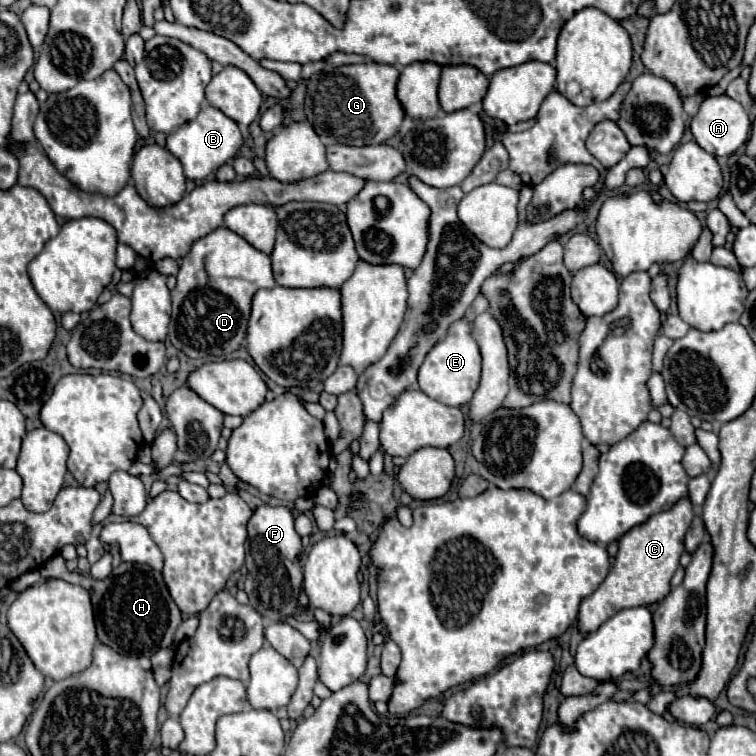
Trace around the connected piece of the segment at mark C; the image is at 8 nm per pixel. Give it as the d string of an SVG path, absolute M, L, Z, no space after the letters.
M689 496L677 500L669 510L653 514L647 522L631 528L623 538L619 538L619 552L615 562L603 580L603 584L589 596L583 598L579 608L579 630L593 632L611 616L623 608L637 608L661 602L669 594L669 580L679 566L679 556L683 554L683 536L691 526L695 508Z

